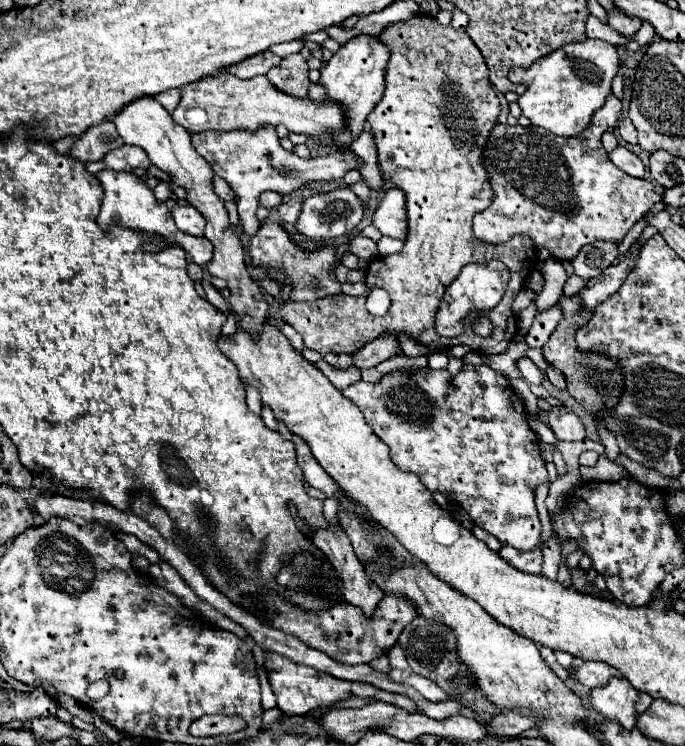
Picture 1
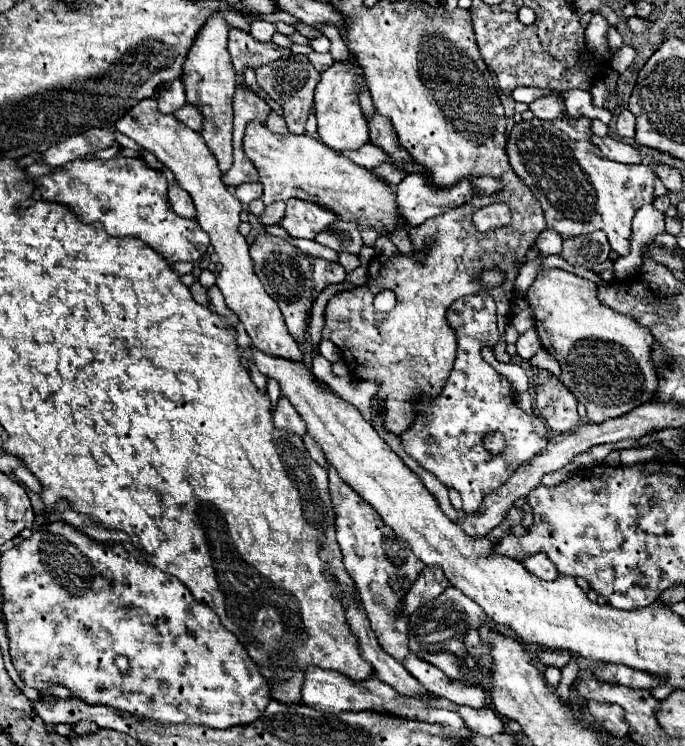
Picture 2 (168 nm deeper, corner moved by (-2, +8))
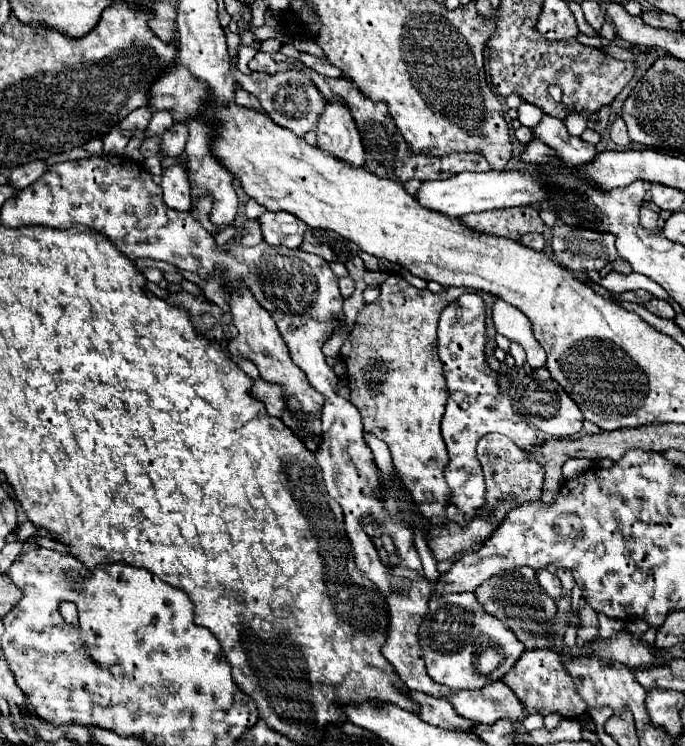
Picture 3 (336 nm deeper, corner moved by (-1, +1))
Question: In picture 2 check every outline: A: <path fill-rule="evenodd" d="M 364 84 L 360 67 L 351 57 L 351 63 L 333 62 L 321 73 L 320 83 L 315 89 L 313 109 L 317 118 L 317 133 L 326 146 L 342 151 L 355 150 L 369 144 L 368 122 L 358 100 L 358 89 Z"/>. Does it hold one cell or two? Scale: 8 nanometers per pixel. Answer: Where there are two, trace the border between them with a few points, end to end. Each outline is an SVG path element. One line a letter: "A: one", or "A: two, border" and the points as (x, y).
A: one

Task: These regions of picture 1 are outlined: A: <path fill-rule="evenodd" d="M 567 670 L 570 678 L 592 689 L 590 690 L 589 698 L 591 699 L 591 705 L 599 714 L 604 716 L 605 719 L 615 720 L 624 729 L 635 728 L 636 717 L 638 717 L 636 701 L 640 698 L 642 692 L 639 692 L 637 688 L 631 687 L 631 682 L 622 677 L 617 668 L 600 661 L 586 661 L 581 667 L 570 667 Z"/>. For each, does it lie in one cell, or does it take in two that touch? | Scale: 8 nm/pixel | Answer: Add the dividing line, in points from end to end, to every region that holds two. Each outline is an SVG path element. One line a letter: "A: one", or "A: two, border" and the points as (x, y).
A: two, border (621, 677), (613, 676), (604, 685), (590, 688)

